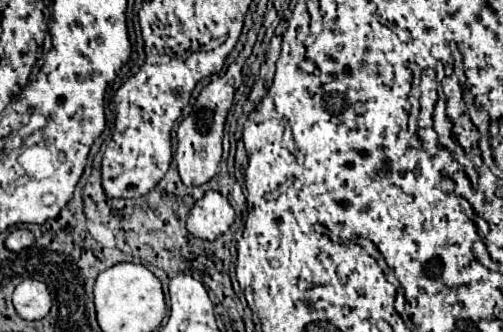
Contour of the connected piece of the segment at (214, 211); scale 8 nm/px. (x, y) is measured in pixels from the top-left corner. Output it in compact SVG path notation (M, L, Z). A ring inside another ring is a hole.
M209 189L199 201L195 201L189 217L187 229L199 239L213 241L223 235L235 221L235 209L229 199L219 191Z

